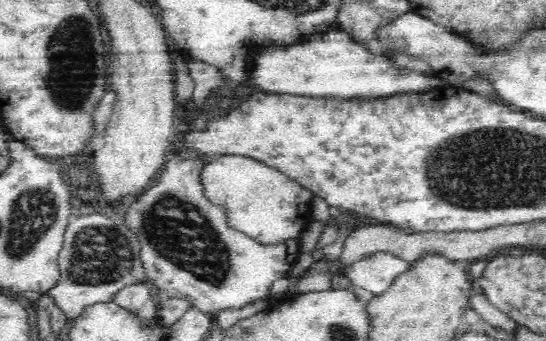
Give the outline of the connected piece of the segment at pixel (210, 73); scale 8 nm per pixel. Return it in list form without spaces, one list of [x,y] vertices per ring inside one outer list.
[[[188,61],[187,69],[195,84],[188,107],[191,107],[193,110],[199,110],[203,108],[202,106],[206,101],[208,92],[211,92],[210,88],[214,88],[214,86],[218,86],[218,84],[226,81],[220,76],[217,68],[211,64]]]

